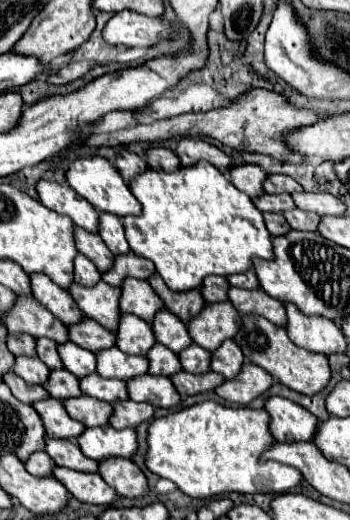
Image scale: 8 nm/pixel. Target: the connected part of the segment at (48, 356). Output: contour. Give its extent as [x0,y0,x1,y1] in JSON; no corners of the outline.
[37,337,63,369]

